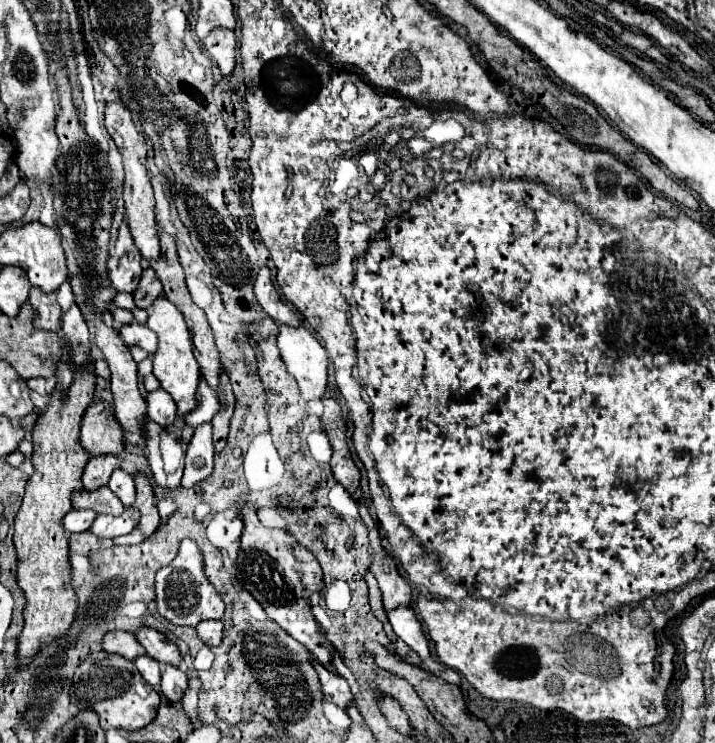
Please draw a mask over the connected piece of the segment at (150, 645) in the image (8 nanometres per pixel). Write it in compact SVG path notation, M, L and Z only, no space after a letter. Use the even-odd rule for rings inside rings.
M143 627L139 629L137 633L137 639L139 643L145 647L145 651L149 653L149 657L153 657L155 661L159 663L165 663L165 665L173 665L173 667L179 667L183 657L177 649L177 645L173 641L169 641L163 633L159 633L157 629L151 629L151 627Z

